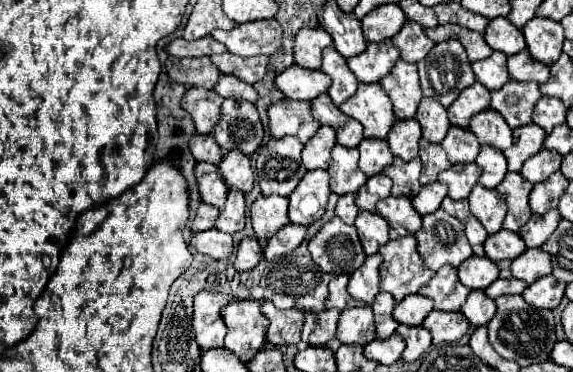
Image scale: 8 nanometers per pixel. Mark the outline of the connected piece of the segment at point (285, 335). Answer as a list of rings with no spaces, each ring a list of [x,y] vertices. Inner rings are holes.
[[[262,301],[262,313],[268,317],[270,327],[266,333],[268,343],[274,347],[300,343],[300,333],[304,327],[304,311],[300,309],[278,309],[270,301]]]

